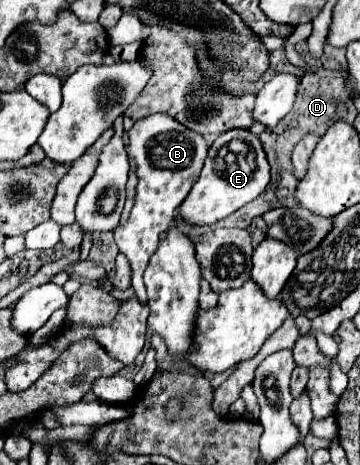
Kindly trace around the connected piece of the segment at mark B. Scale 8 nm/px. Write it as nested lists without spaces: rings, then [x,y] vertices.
[[[153,114],[149,118],[137,120],[133,128],[129,130],[129,148],[127,152],[137,162],[137,188],[135,188],[135,202],[129,212],[129,218],[125,224],[119,224],[113,230],[117,250],[127,256],[131,268],[133,268],[133,292],[135,298],[145,304],[147,292],[143,286],[143,270],[149,264],[149,258],[157,250],[159,236],[173,224],[175,210],[181,206],[181,202],[187,198],[189,190],[199,178],[199,172],[203,168],[203,162],[207,158],[209,144],[205,138],[185,126],[181,126],[177,120],[165,116],[165,114]]]

